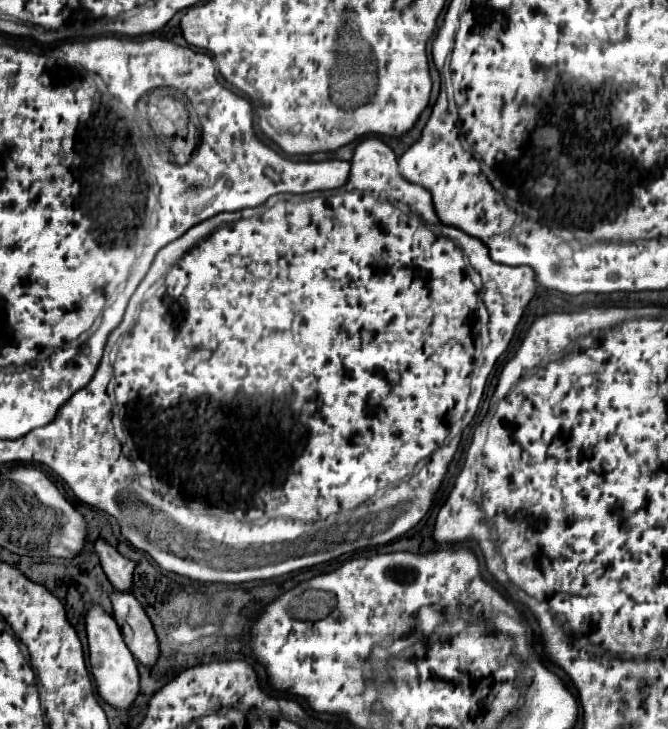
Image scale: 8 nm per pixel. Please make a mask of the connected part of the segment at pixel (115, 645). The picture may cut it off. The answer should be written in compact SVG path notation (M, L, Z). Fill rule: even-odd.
M94 605L86 615L86 633L90 645L90 655L88 655L90 671L94 675L100 699L104 699L108 705L112 705L118 711L128 711L140 693L140 675L138 675L138 663L128 651L120 635L120 629L116 627L116 621L100 605Z

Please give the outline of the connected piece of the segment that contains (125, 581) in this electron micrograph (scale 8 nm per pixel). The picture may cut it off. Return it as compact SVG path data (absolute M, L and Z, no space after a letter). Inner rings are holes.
M102 539L96 541L96 553L100 557L102 569L112 583L112 587L120 593L132 593L134 591L134 581L132 581L132 571L134 563L122 557L114 547L104 543Z

